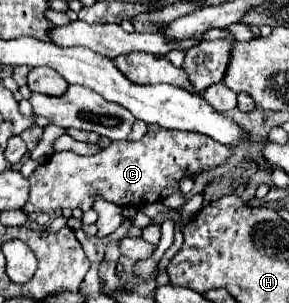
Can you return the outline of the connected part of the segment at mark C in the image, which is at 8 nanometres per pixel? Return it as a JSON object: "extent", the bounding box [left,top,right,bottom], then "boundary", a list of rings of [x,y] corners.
{"extent":[24,124,230,212],"boundary":[[[150,124],[148,132],[142,136],[138,142],[128,142],[128,140],[114,140],[110,142],[102,152],[96,152],[92,156],[80,156],[74,152],[56,152],[52,154],[44,164],[40,164],[32,174],[30,174],[30,198],[24,204],[24,212],[54,212],[56,208],[80,208],[80,210],[90,210],[94,204],[94,196],[102,196],[108,202],[114,202],[118,206],[142,206],[146,202],[158,202],[166,196],[172,196],[174,192],[180,190],[180,180],[182,178],[194,178],[196,174],[202,174],[204,170],[218,168],[228,162],[230,158],[230,148],[212,140],[210,136],[204,134],[192,134],[192,132],[180,132],[180,130],[166,130],[160,128],[158,124]]]}

